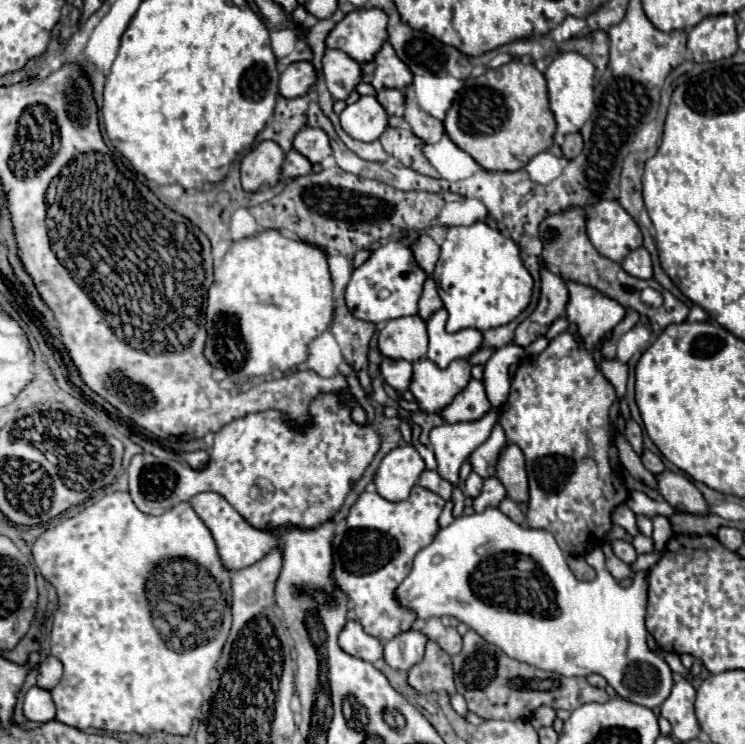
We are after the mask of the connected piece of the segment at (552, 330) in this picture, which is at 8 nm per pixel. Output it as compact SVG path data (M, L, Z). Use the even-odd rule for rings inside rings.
M559 318L550 326L545 336L549 341L551 341L557 335L561 334L564 331L567 331L569 326L570 323L566 318Z

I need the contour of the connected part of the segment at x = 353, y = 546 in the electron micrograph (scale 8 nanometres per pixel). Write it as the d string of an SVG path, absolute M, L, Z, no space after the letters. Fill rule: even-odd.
M414 486L408 500L402 502L388 502L378 492L362 492L356 500L356 504L350 508L346 516L346 528L344 532L336 532L332 540L334 550L334 570L332 570L332 582L354 602L354 612L358 616L358 622L362 624L364 632L378 638L378 640L392 640L396 634L406 632L412 628L416 620L416 612L400 606L396 600L396 588L400 582L408 576L408 570L412 570L414 556L428 546L434 536L438 534L438 516L440 516L440 496L432 494L430 490L424 490L422 486Z

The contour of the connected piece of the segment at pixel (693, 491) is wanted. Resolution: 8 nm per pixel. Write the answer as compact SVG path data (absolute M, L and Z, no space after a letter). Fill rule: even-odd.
M664 470L662 474L656 474L658 482L658 494L674 508L680 512L688 514L706 514L706 502L698 488L680 474L674 474L670 470Z

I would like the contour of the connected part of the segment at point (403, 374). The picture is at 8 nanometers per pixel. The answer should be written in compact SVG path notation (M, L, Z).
M384 358L380 364L382 378L396 390L406 390L412 378L412 364L404 360L390 360Z

